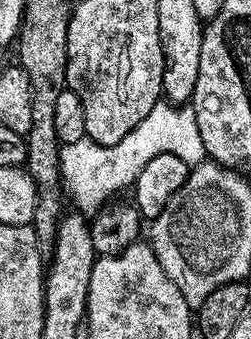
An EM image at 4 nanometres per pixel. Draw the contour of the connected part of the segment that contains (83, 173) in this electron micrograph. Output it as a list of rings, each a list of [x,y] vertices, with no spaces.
[[[165,101],[159,103],[128,133],[128,137],[116,145],[101,146],[88,137],[65,143],[59,148],[58,165],[61,169],[62,186],[67,198],[74,203],[75,210],[92,217],[97,209],[106,205],[114,193],[129,188],[140,175],[148,161],[160,157],[160,153],[172,153],[180,161],[197,165],[207,158],[204,141],[200,141],[200,129],[196,125],[193,106],[175,105]]]

